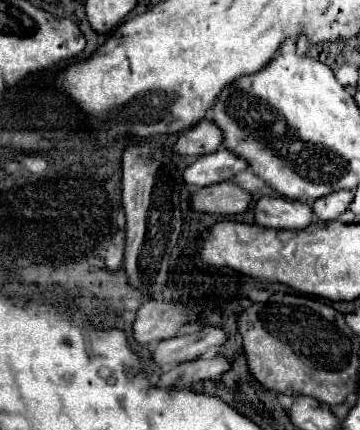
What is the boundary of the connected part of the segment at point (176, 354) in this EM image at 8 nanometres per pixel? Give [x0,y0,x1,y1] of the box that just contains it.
[153,325,227,365]

